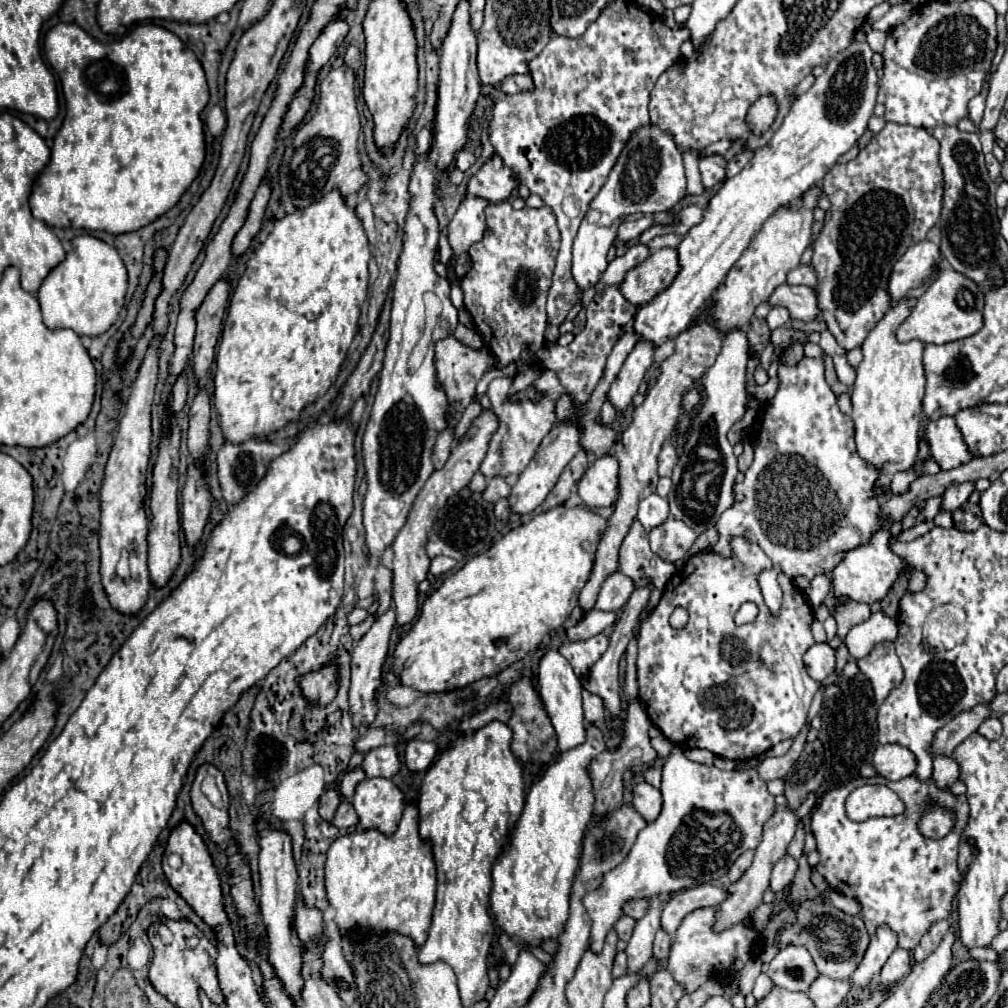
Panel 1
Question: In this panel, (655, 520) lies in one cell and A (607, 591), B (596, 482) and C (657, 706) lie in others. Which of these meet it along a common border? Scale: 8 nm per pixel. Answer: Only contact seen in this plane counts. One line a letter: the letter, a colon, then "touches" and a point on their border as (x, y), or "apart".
A: apart
B: apart
C: apart

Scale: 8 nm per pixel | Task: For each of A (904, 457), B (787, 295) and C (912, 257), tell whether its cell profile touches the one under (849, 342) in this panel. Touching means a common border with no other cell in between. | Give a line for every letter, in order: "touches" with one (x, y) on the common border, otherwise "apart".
A: touches (875, 325)
B: touches (817, 302)
C: touches (893, 265)

